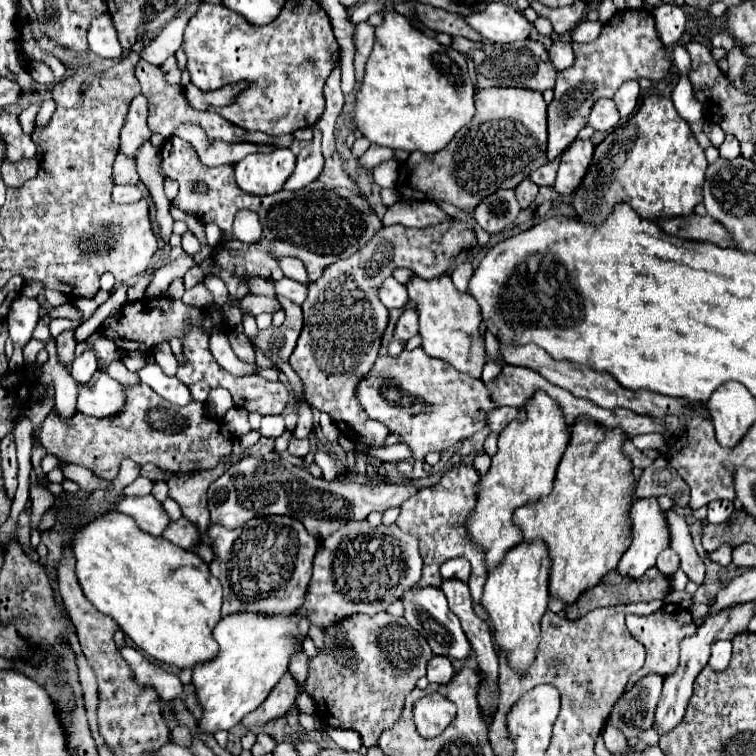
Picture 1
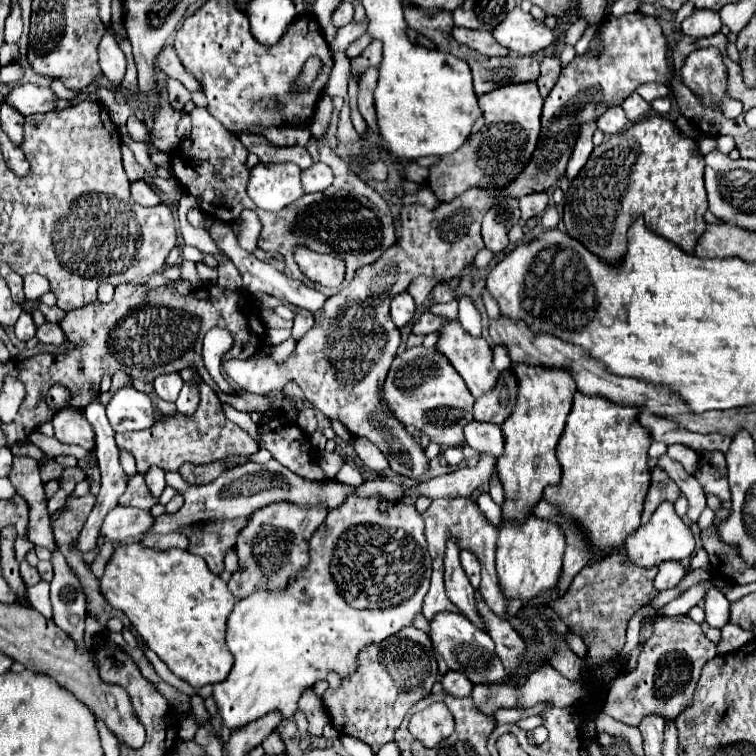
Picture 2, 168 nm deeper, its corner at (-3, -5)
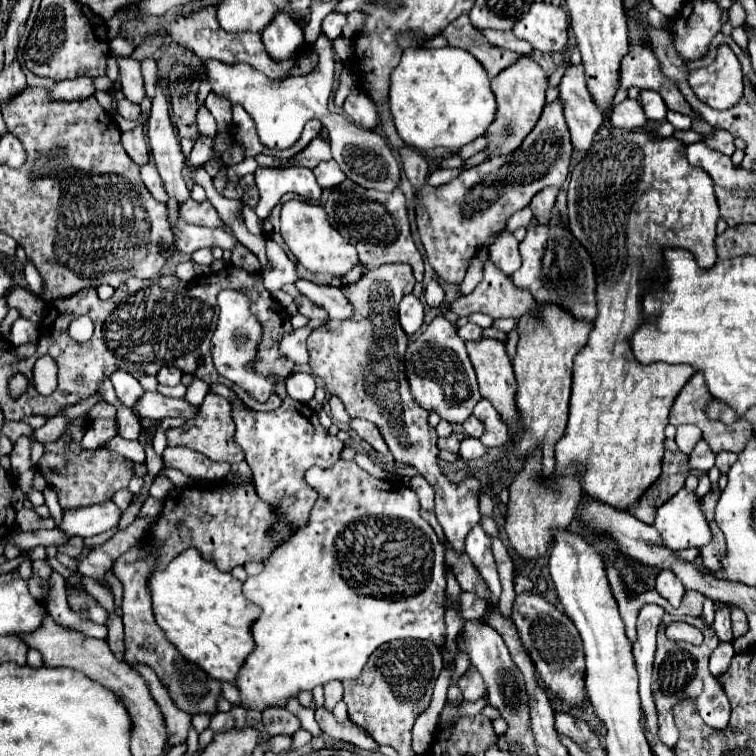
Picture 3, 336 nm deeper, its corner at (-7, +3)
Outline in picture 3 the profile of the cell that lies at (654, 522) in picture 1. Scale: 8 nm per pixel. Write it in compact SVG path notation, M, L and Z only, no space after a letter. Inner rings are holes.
M680 489L658 509L654 527L660 531L664 545L674 551L688 547L700 549L712 539L708 521L700 511L700 501L696 493L686 489Z

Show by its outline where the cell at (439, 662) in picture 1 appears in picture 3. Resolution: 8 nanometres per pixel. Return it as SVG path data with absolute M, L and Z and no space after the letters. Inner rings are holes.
M470 667L464 677L460 677L458 687L466 701L478 701L478 699L486 697L486 685L474 667Z

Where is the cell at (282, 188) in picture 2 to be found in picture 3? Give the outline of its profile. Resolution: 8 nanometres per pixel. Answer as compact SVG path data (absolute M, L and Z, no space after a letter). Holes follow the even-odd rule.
M288 167L288 169L256 169L256 187L260 191L256 215L264 221L272 209L278 205L284 193L296 193L306 199L318 201L322 195L322 187L316 183L316 177L306 167Z

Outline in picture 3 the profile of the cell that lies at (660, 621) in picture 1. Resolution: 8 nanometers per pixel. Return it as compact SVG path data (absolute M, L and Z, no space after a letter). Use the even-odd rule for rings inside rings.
M666 613L660 627L658 627L658 649L656 649L656 657L654 657L654 701L658 707L660 741L664 741L668 747L674 747L678 741L678 729L674 725L672 707L682 697L692 697L696 701L698 713L706 725L716 727L716 729L724 729L728 725L728 719L730 719L728 697L726 697L722 685L718 683L718 679L712 677L712 673L708 671L708 659L710 659L712 651L718 647L718 643L720 641L718 641L714 629L704 629L702 617L674 617L674 615ZM672 621L686 621L694 627L698 627L704 633L704 643L700 647L696 647L696 645L688 645L688 643L668 641L664 635L664 629Z

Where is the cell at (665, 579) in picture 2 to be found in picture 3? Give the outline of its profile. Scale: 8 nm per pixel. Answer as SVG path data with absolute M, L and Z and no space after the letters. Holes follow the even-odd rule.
M660 571L656 575L656 585L654 589L670 601L672 607L678 607L684 595L684 585L680 585L680 581L676 581L676 575L672 571Z

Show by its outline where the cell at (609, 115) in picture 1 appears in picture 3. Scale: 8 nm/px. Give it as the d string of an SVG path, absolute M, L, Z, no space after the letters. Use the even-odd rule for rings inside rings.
M626 99L612 109L610 123L618 129L636 131L636 129L642 129L648 123L648 117L644 115L644 109L636 99Z

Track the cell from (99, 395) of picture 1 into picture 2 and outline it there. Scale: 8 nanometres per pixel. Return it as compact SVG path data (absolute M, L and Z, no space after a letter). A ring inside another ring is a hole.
M134 387L118 389L106 405L108 421L114 431L140 431L148 429L156 419L156 409L150 397Z

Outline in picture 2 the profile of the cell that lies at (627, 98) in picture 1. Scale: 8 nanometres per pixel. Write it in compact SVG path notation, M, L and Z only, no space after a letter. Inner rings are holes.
M632 93L626 101L622 101L622 109L624 109L628 121L636 123L650 111L650 103L646 103L638 93Z

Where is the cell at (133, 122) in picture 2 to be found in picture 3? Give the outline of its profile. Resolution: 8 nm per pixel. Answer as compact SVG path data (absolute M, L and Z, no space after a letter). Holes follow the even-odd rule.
M120 99L120 101L116 103L116 113L122 115L124 119L136 121L138 115L140 115L140 105L132 105L128 99Z

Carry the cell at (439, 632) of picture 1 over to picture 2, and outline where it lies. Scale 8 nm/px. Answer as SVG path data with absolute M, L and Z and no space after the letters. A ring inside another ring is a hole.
M438 613L430 619L430 641L434 651L446 661L452 671L464 673L472 683L500 683L506 675L502 661L496 657L492 639L486 631L476 629L460 613Z

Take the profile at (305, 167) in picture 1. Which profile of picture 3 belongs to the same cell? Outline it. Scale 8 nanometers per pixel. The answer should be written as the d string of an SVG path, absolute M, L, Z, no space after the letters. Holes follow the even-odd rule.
M334 159L320 163L320 165L314 169L314 175L316 175L316 181L320 183L322 189L336 187L336 185L340 185L340 183L346 179L346 175L342 173L342 169L338 167L338 163L336 163Z

